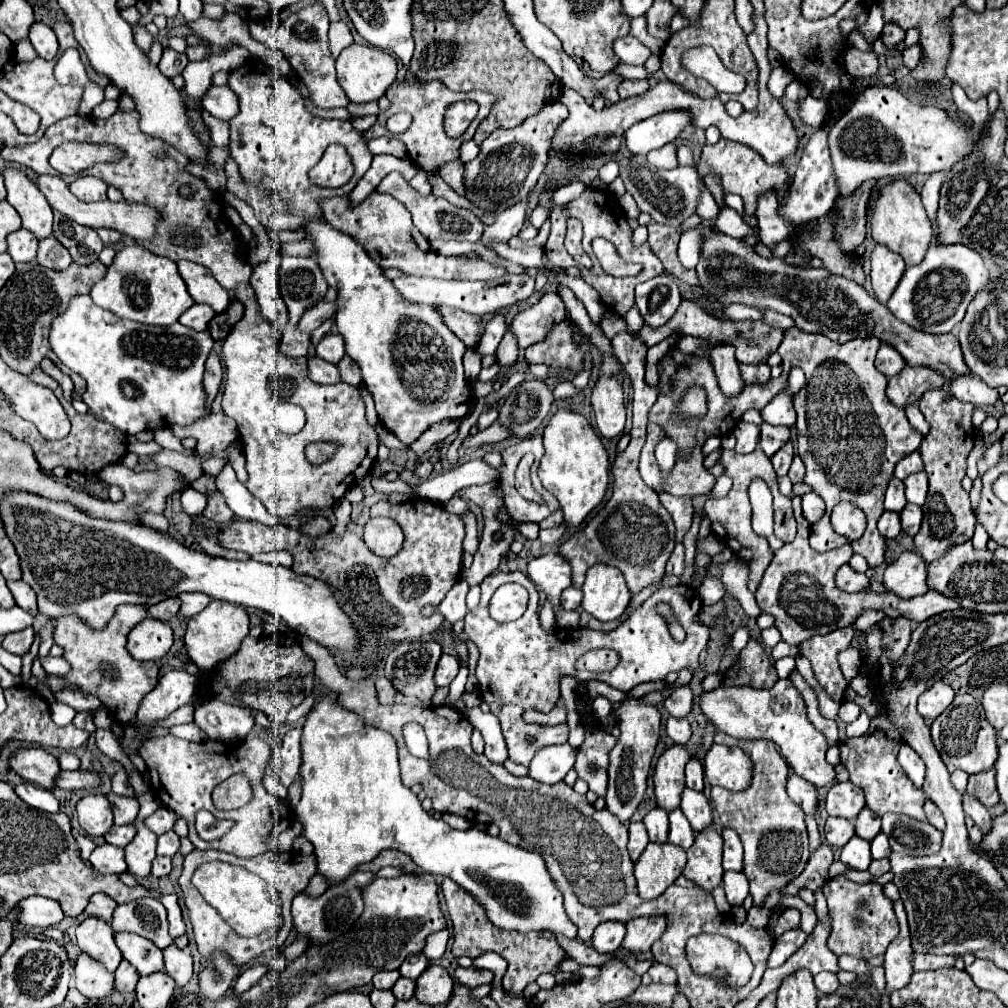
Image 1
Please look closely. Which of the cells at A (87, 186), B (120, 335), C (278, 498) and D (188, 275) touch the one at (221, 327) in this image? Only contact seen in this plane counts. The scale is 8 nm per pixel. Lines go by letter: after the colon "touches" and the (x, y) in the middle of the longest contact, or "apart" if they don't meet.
A: apart
B: touches (210, 335)
C: touches (237, 322)
D: touches (226, 307)

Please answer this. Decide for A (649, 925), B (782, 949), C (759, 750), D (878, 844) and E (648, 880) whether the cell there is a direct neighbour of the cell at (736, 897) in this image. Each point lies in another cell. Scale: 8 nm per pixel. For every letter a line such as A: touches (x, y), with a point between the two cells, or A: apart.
A: apart
B: apart
C: touches (748, 881)
D: apart
E: apart

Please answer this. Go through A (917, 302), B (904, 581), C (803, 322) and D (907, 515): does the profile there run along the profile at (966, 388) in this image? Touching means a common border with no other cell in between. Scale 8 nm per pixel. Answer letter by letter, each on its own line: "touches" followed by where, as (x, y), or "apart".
A: apart
B: apart
C: touches (959, 377)
D: apart

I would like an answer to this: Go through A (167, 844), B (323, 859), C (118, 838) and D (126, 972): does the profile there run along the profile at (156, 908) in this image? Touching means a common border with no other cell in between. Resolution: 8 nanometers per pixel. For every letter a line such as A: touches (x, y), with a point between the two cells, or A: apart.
A: apart
B: apart
C: apart
D: apart

